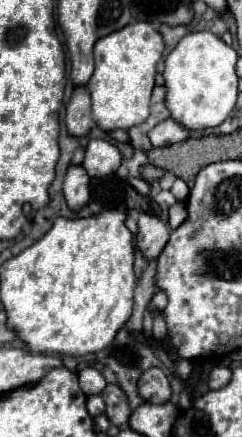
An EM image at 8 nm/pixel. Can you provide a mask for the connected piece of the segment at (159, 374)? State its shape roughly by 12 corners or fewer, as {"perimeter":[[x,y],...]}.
{"perimeter":[[159,368],[143,372],[139,392],[151,404],[171,400],[169,380]]}

